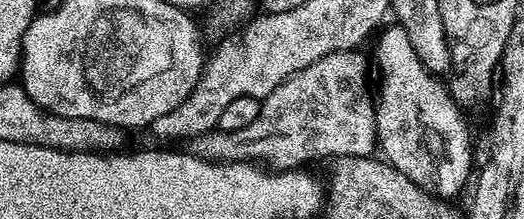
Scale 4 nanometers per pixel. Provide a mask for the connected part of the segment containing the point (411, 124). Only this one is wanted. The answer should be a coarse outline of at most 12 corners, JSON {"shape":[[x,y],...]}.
{"shape":[[407,30],[376,44],[377,157],[441,198],[471,179],[455,99]]}

